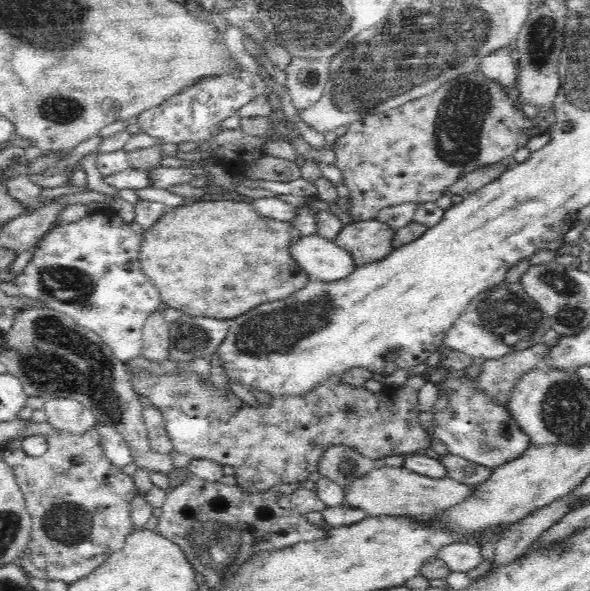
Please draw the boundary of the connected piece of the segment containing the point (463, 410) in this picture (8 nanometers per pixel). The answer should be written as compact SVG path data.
M455 373L437 383L440 396L432 410L434 414L434 439L440 440L452 454L490 470L520 458L530 448L530 437L522 433L518 422L512 419L507 404L498 404L483 390L477 390L473 379Z

